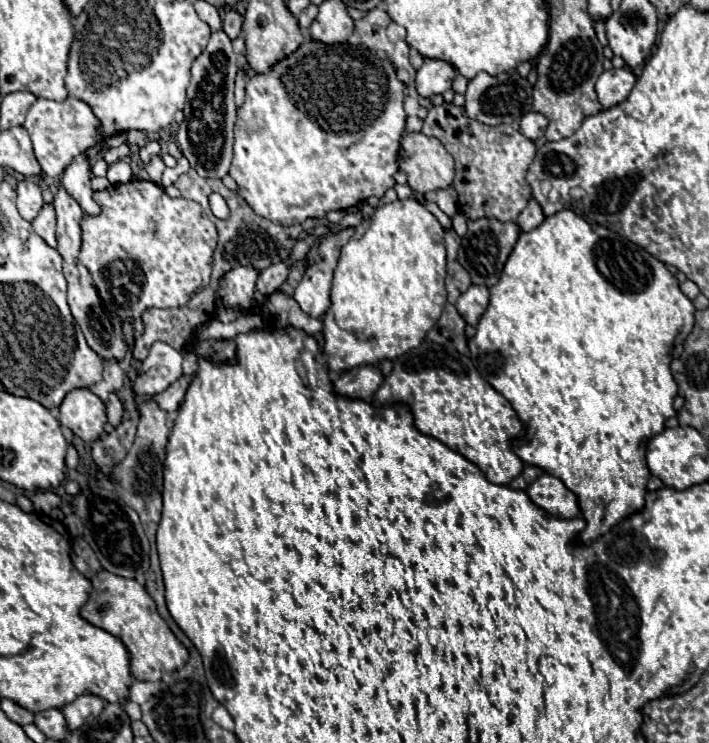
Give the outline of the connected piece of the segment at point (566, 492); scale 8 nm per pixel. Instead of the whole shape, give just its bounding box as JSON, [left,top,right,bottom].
[529,474,581,518]

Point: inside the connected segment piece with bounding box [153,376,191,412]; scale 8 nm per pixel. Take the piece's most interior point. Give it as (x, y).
(169, 400)

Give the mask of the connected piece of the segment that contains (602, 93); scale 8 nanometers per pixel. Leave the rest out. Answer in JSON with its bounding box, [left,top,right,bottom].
[595,66,637,108]

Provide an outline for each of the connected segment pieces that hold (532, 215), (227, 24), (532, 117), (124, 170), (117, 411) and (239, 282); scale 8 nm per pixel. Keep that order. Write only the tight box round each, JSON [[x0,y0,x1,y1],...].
[[517,198,545,232],[223,10,243,40],[519,112,549,140],[107,160,133,184],[106,393,124,427],[219,264,259,306]]

